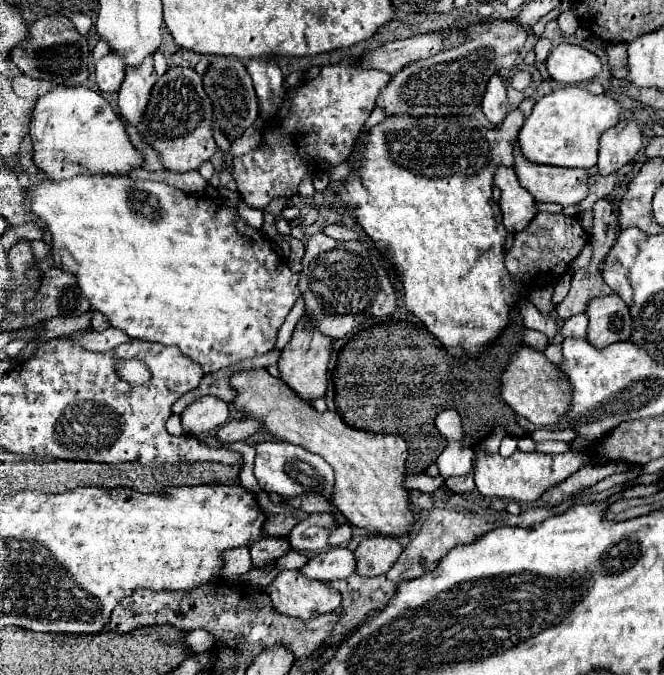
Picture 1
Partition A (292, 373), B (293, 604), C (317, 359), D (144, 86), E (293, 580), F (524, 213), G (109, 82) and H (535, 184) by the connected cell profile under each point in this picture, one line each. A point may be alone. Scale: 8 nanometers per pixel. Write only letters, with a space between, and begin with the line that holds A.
A C
B E
D
F
G
H

